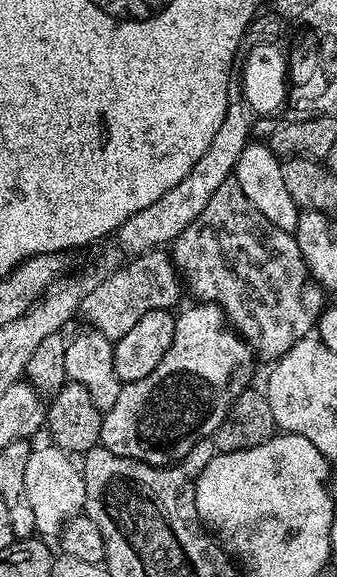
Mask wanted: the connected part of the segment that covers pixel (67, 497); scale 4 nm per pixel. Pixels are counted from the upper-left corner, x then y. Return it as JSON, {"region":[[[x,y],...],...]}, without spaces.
{"region":[[[45,444],[39,449],[38,446],[31,448],[28,468],[24,471],[24,491],[28,491],[28,500],[36,518],[37,532],[43,538],[51,539],[50,537],[57,538],[64,526],[85,510],[86,492],[82,471],[75,458],[58,445]]]}

